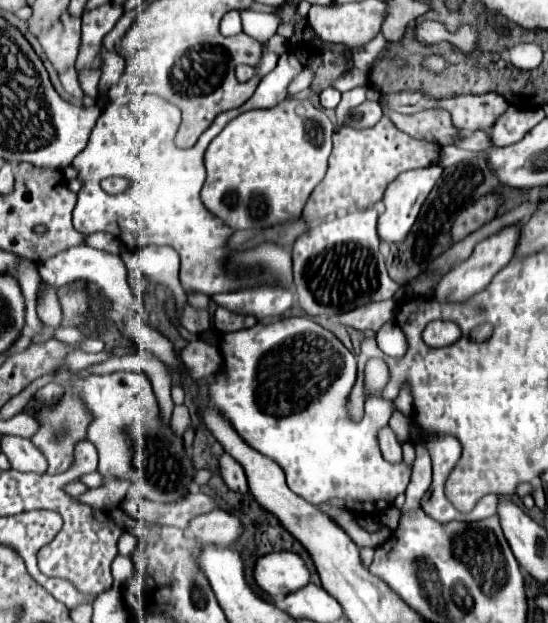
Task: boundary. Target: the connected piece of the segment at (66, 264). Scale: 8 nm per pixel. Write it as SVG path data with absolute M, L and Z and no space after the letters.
M77 246L77 248L71 248L69 252L57 254L57 258L53 258L53 260L47 260L45 264L41 264L39 274L47 284L53 284L53 286L63 286L71 280L83 278L87 282L97 284L115 304L125 306L125 308L133 308L135 302L137 302L135 296L133 296L133 290L129 286L127 266L123 264L123 258L119 254L111 254L111 252L105 252L105 250L91 248L91 246Z

